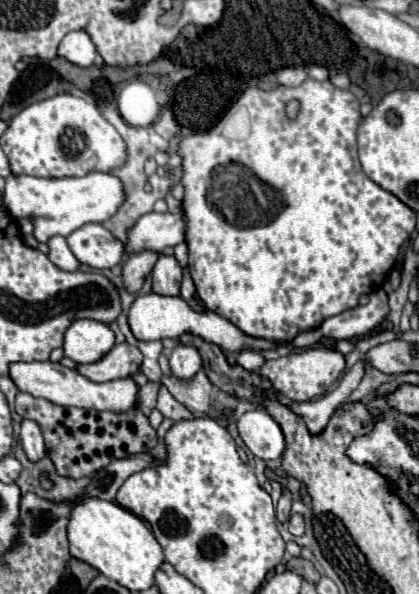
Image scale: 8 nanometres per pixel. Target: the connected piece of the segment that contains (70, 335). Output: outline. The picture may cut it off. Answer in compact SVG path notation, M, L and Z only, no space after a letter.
M76 319L64 333L64 355L76 363L94 363L114 347L114 333L102 321Z

